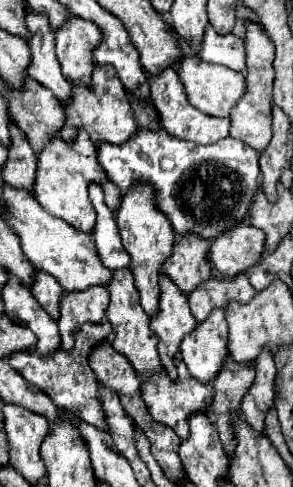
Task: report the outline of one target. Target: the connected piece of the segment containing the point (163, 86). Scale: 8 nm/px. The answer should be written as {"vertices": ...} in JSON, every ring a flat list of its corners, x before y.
{"vertices":[[163,68,157,76,145,72,145,76,151,86,151,100,161,114,161,124,171,136,181,138,181,140,191,140,195,144,213,144,213,142,229,136,229,118,215,118,215,116,209,116,209,114,197,110,195,106,191,106,187,102,187,98,183,96,183,88,181,88,177,72,173,68]]}

